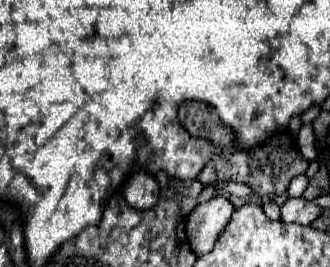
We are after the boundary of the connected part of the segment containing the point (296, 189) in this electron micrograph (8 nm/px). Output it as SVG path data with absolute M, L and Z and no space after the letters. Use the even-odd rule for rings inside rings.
M305 175L295 177L295 181L291 181L291 185L289 185L287 195L289 195L289 197L301 197L303 191L305 191L305 187L307 187L307 177L305 177Z

